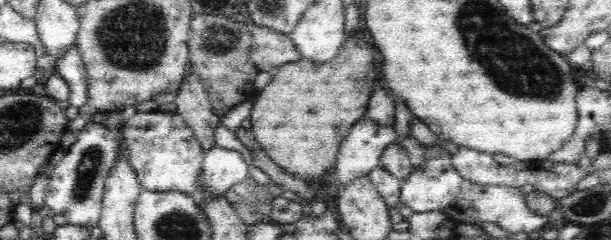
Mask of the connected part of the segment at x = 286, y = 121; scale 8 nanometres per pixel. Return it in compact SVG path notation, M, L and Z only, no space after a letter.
M351 36L345 40L333 60L317 64L301 57L295 62L281 64L272 74L275 74L273 80L259 94L252 108L250 130L253 130L257 142L271 156L271 160L275 160L277 166L305 181L321 178L328 174L336 163L339 146L349 134L351 126L366 117L369 96L375 84L375 50L363 38Z

